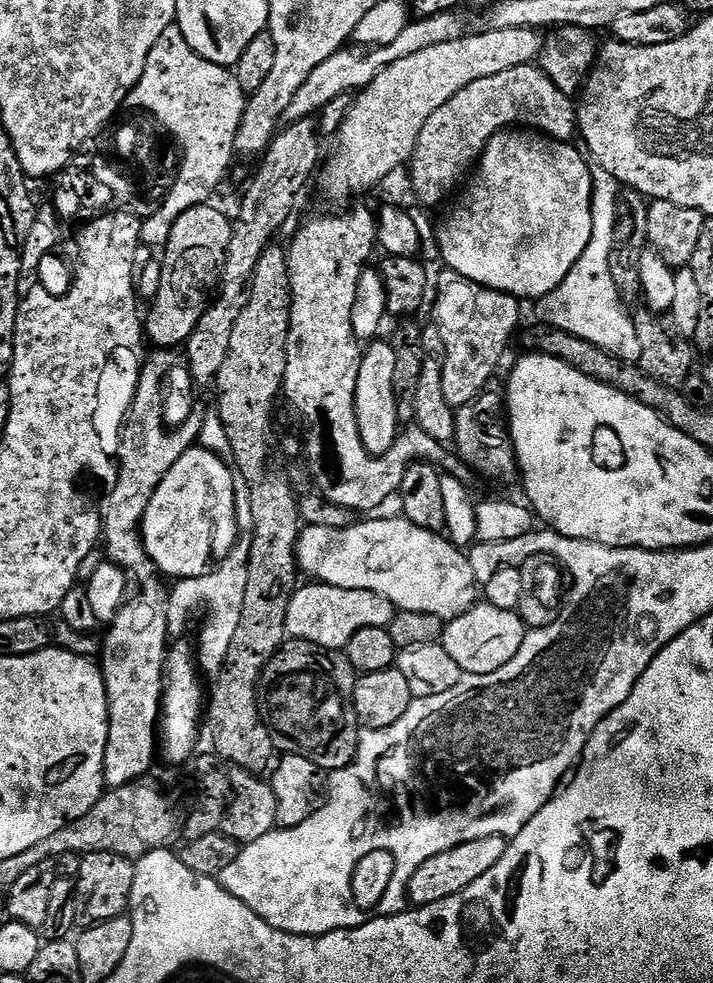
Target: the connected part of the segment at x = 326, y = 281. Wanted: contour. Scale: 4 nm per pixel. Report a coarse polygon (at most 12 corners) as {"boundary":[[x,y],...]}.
{"boundary":[[368,208],[316,216],[287,249],[283,395],[328,502],[375,513],[417,462],[472,467],[405,427],[381,456],[354,410]]}

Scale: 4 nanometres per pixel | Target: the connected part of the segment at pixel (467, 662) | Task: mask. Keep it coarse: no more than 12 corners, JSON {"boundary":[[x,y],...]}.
{"boundary":[[477,602],[445,623],[461,673],[494,674],[518,654],[519,611]]}

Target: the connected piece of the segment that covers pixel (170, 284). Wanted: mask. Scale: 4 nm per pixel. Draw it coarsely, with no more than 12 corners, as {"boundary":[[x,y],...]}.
{"boundary":[[186,210],[146,312],[160,350],[187,345],[217,295],[233,221]]}

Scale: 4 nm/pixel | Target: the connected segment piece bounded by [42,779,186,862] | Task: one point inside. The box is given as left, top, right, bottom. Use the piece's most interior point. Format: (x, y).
(134, 820)

